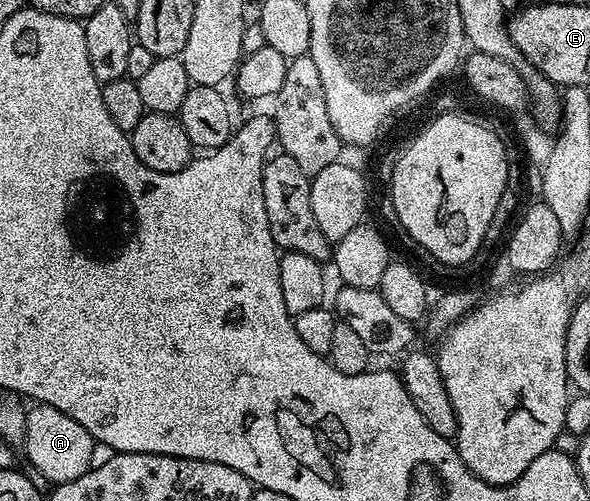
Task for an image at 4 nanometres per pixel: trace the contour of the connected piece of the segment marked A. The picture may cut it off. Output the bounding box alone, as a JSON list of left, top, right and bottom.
[22,404,95,485]

